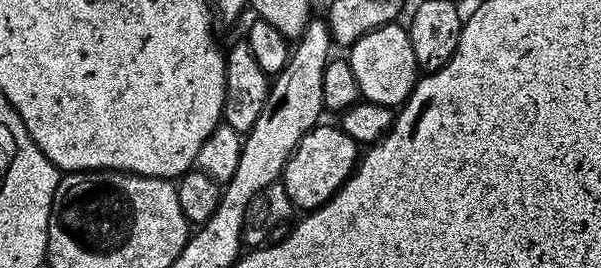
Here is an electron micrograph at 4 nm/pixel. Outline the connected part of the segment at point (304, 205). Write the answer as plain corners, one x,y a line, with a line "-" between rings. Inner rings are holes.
319,125
302,138
300,145
296,145
292,157
282,171
280,182
284,189
288,189
288,197
295,208
299,212
309,213
317,207
323,207
346,184
346,178
354,172
359,158
360,144
352,141
352,137
348,137
341,126

